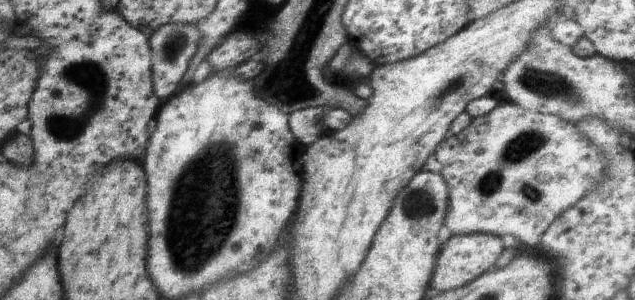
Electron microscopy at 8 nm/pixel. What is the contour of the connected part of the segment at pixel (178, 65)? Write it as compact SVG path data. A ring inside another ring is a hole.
M167 23L158 26L149 34L149 44L153 50L153 68L155 90L164 101L175 95L177 86L188 71L190 62L199 48L201 33L194 24Z

